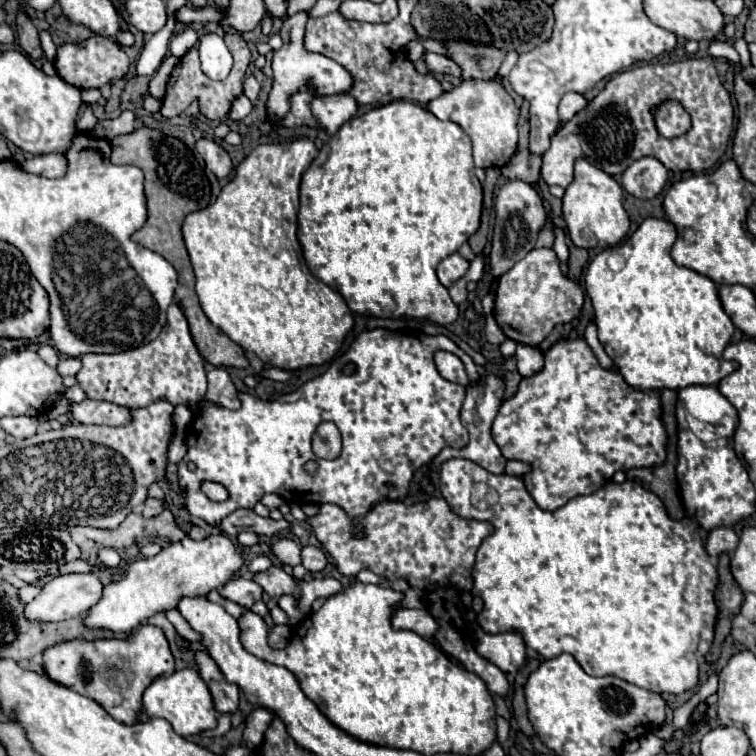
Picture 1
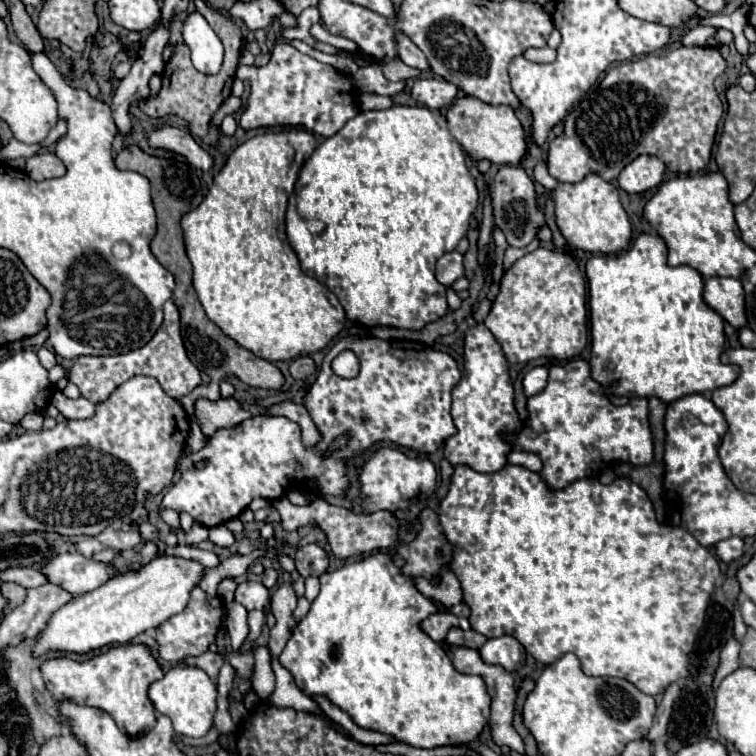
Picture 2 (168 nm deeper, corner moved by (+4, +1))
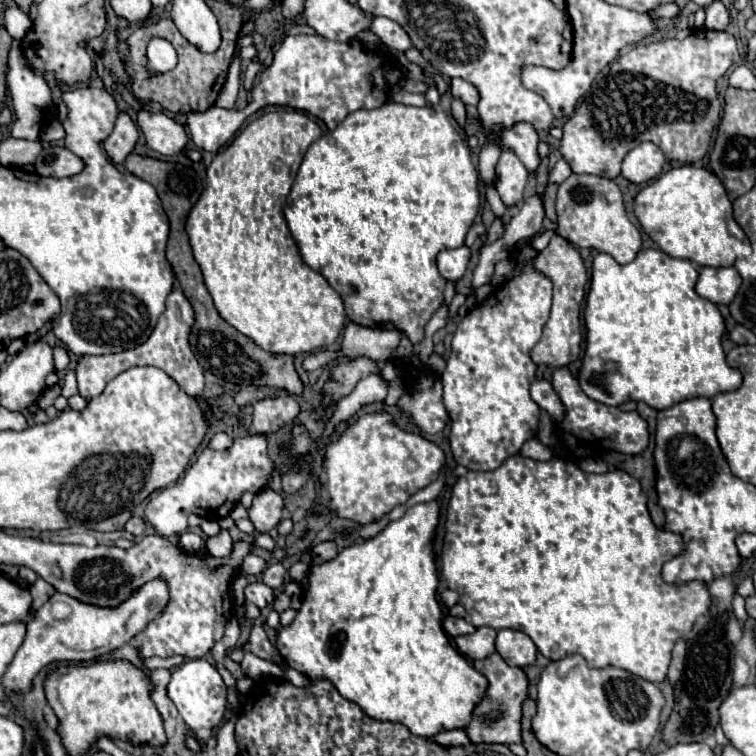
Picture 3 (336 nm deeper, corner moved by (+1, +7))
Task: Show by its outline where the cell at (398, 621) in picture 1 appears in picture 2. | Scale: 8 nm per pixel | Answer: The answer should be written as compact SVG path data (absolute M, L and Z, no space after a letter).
M438 612L438 614L432 614L430 618L426 618L424 622L420 622L420 626L434 642L442 642L446 638L446 632L450 630L450 626L460 626L460 622L458 622L458 616L454 616L454 614Z

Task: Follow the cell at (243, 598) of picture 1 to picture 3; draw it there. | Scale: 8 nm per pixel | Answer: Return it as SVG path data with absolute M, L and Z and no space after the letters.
M253 582L245 588L245 596L249 602L253 602L255 606L259 606L261 610L263 608L271 608L273 606L273 600L275 600L275 592L263 584L263 582Z

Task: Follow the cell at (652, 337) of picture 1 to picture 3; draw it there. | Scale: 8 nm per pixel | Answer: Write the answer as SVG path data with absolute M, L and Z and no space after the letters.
M651 248L651 250L641 250L639 256L621 266L617 262L613 262L613 258L609 254L597 254L593 260L593 268L591 268L591 288L587 292L587 304L585 304L585 328L587 328L587 336L585 336L585 356L583 356L583 364L579 368L579 386L581 390L595 402L605 404L605 406L621 406L629 400L635 402L645 402L647 406L655 408L655 410L665 410L671 408L673 404L679 404L681 400L691 400L691 398L713 398L719 392L735 392L741 386L741 372L733 370L727 366L725 362L725 352L721 346L721 338L725 334L725 322L717 310L717 306L709 300L703 300L699 294L695 294L695 280L697 280L699 272L693 266L693 262L689 260L675 260L671 256L667 256L665 252Z

